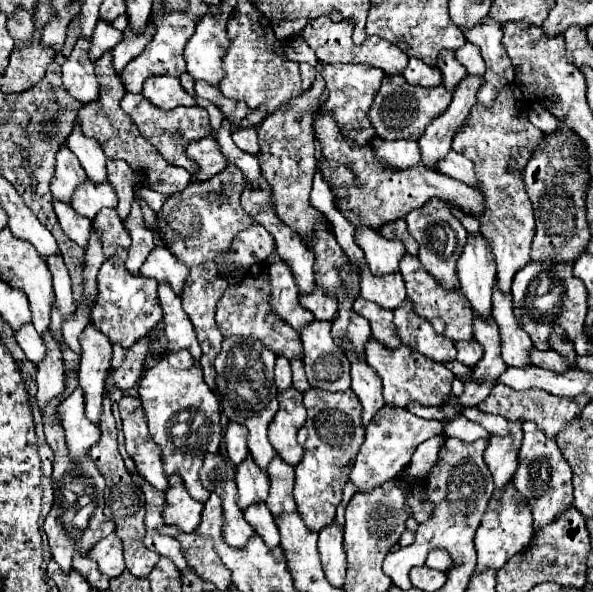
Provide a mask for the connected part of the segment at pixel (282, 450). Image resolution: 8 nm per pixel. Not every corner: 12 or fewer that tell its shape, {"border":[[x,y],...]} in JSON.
{"border":[[295,388],[279,392],[271,444],[289,466],[303,458],[307,412]]}

